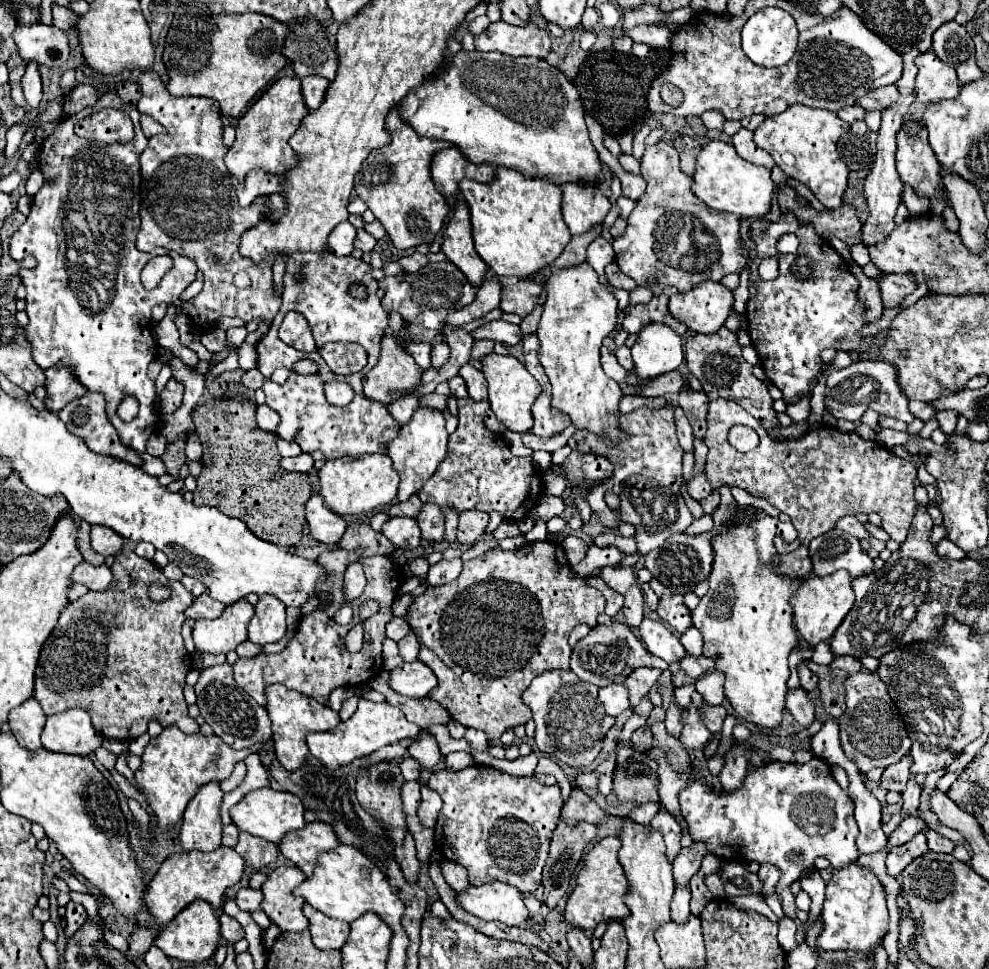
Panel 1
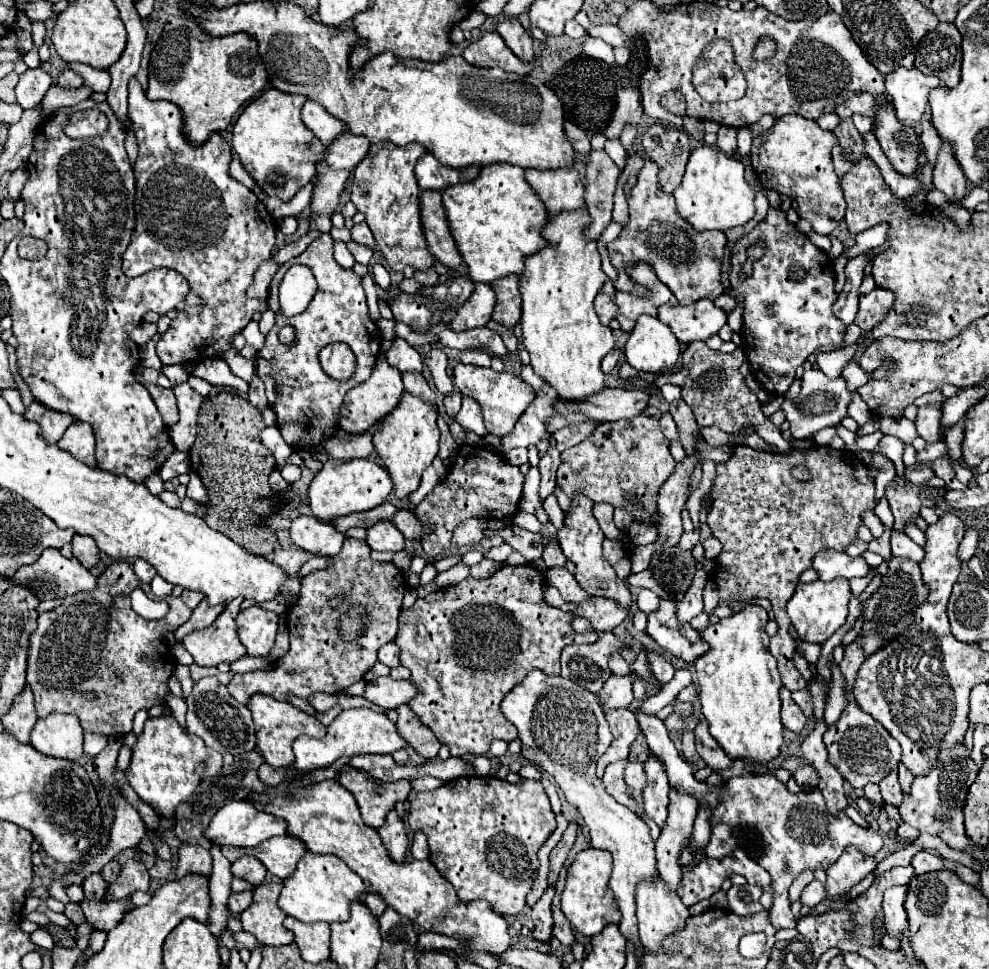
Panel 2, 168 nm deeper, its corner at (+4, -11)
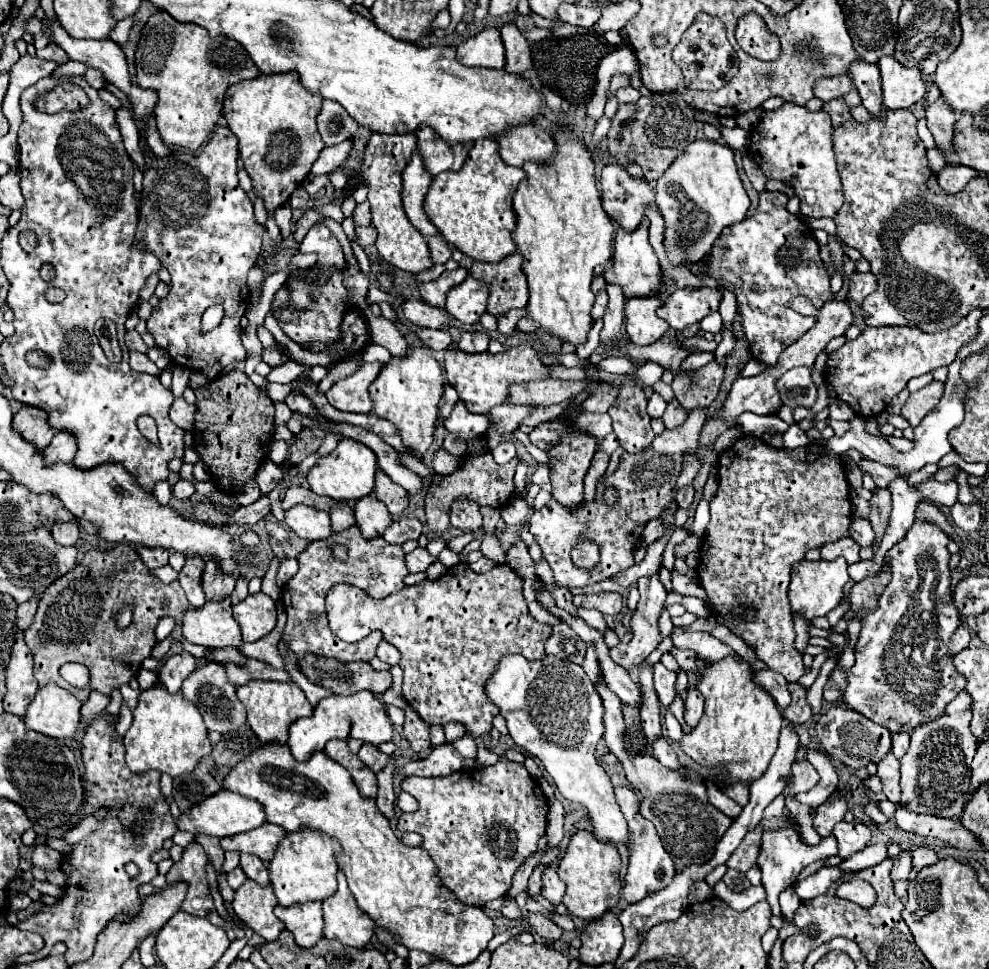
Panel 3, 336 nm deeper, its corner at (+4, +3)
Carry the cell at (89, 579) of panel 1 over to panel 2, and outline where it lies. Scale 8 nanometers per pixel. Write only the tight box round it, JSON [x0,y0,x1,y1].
[12,550,98,600]

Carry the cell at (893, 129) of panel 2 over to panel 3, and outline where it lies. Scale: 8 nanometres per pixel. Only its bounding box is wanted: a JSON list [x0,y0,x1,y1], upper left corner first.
[848,60,884,116]

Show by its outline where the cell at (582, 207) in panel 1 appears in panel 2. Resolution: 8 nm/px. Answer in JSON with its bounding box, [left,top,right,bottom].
[526,168,586,218]

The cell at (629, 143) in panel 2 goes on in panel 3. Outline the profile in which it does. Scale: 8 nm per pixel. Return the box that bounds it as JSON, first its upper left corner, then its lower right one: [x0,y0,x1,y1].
[616,86,640,104]

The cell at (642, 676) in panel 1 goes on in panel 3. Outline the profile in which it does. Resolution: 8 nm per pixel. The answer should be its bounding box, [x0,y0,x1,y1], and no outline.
[578,608,608,634]

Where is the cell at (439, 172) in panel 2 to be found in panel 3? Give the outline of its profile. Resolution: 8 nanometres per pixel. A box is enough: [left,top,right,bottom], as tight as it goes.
[414,124,468,176]

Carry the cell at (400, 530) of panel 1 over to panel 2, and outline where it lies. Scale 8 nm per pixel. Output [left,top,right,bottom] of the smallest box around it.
[366,522,404,552]

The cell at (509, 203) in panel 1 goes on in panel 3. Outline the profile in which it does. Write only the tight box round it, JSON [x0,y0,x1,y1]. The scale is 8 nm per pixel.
[424,140,526,262]

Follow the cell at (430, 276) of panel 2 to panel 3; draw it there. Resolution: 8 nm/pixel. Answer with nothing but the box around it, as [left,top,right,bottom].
[428,234,452,264]

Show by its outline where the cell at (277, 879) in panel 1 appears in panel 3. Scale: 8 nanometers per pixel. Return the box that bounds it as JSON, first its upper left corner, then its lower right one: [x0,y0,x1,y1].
[232,880,284,940]

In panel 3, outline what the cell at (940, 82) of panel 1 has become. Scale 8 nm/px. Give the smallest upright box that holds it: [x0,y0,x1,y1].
[878,56,924,110]

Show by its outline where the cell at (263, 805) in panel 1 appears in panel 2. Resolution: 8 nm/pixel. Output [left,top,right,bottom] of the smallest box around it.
[206,800,286,848]

